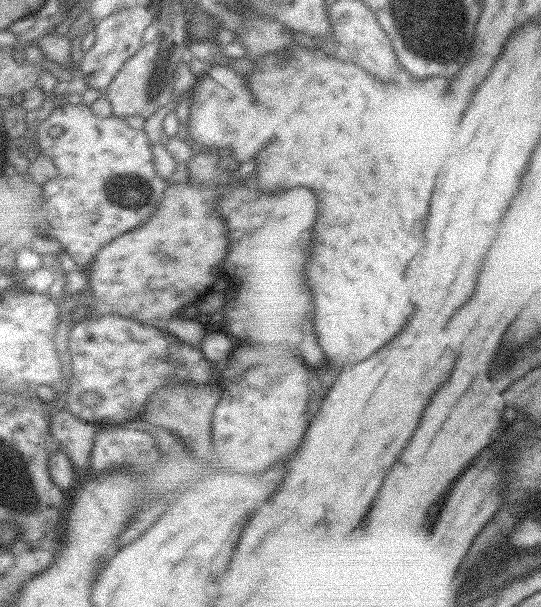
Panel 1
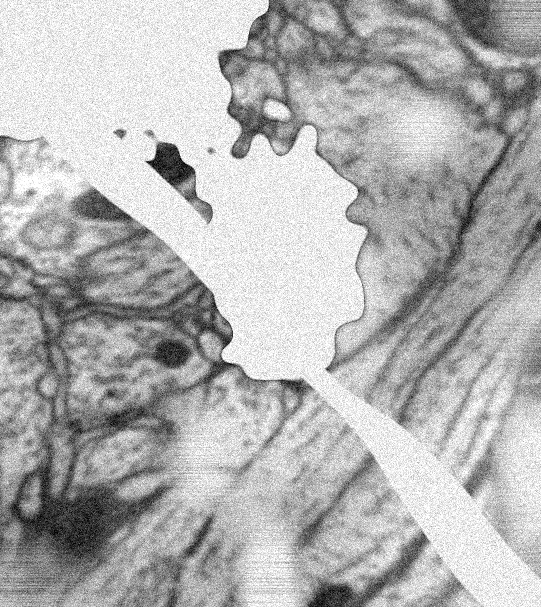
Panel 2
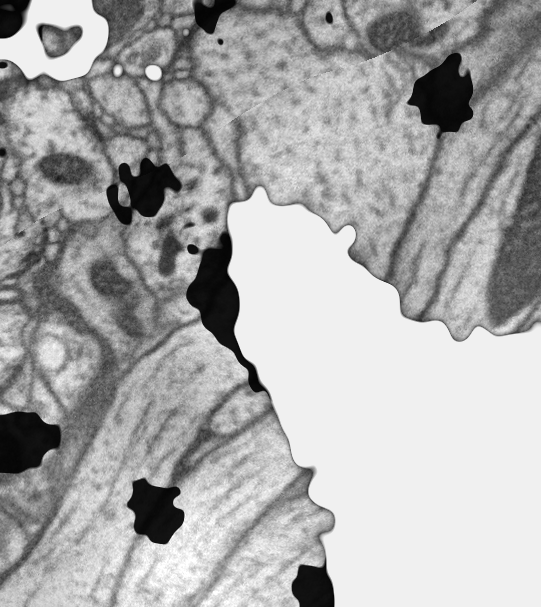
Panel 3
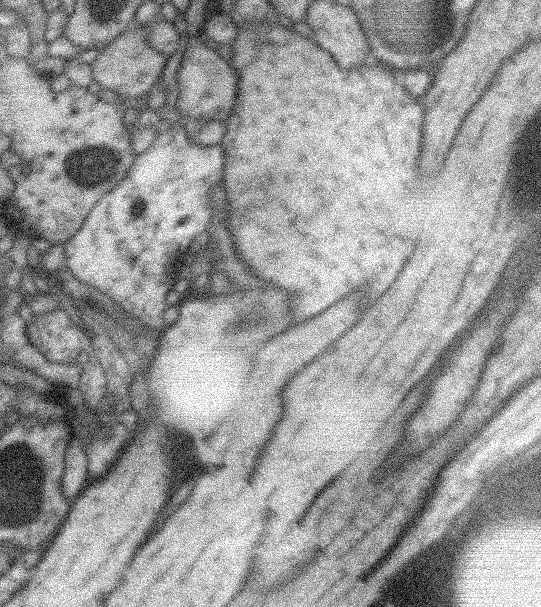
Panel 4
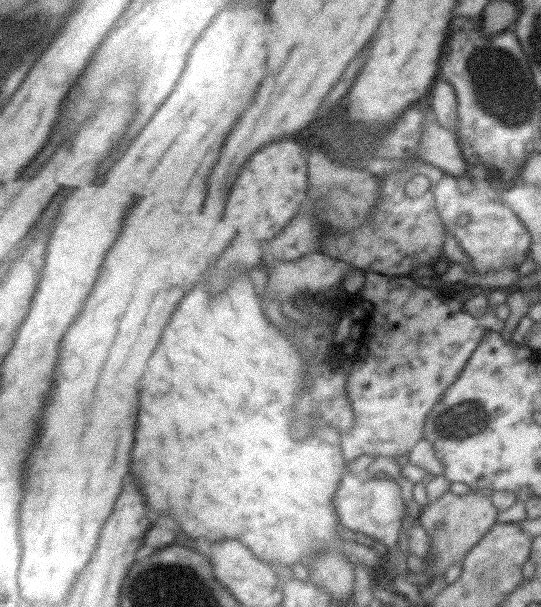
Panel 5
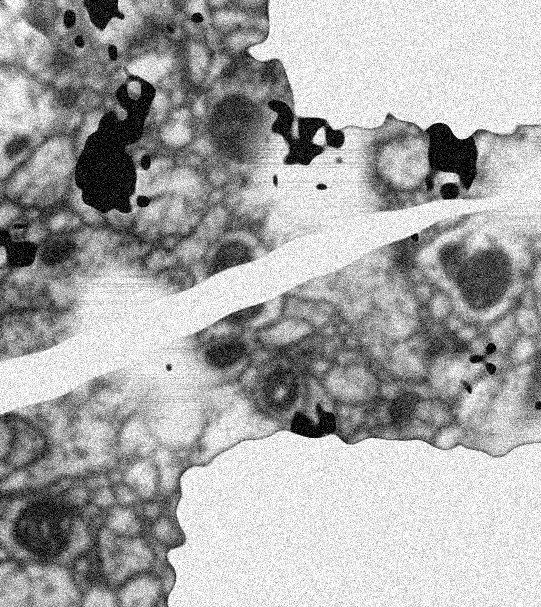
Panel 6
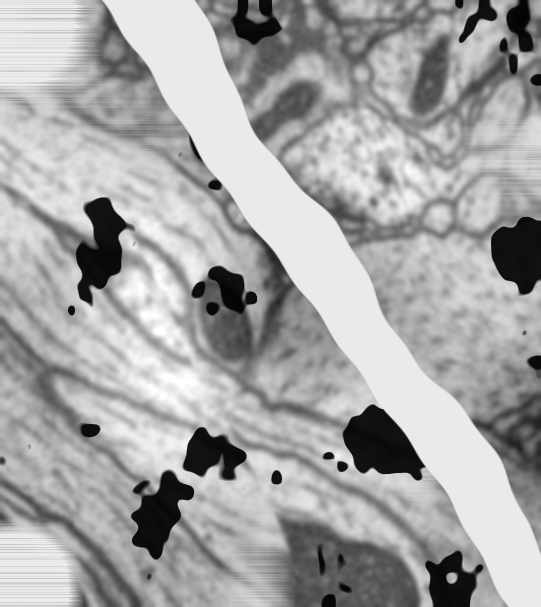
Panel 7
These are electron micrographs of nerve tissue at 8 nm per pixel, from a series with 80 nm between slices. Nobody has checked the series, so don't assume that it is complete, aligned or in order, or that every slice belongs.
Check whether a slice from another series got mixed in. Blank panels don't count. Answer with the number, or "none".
6

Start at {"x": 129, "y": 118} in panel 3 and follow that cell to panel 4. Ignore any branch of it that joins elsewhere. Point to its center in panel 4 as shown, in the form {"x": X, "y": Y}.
{"x": 128, "y": 64}

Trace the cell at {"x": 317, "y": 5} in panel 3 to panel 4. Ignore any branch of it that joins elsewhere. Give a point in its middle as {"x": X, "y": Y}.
{"x": 335, "y": 29}

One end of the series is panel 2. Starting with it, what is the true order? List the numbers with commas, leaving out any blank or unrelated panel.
2, 1, 5, 4, 7, 3

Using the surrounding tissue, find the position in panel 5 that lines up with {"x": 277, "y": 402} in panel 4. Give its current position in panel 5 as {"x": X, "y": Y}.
{"x": 204, "y": 190}

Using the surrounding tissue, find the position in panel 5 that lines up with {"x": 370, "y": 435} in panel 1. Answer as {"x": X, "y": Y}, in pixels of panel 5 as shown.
{"x": 147, "y": 186}

